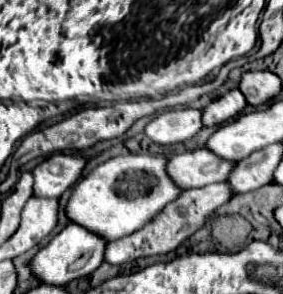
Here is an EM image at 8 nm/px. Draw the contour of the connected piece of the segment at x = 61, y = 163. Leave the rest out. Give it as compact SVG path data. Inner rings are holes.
M53 154L45 162L37 164L31 174L35 176L33 196L37 198L59 198L67 188L71 188L81 170L85 168L85 160L69 154Z

